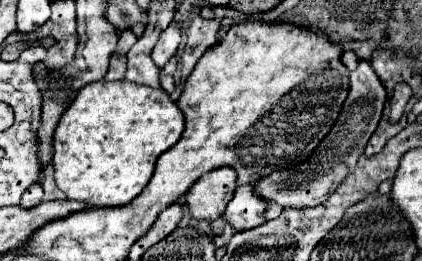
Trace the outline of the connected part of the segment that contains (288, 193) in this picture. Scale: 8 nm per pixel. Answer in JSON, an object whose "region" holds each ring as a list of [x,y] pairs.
{"region":[[[366,62],[358,64],[358,68],[350,74],[350,94],[342,106],[342,112],[338,114],[334,128],[330,128],[322,144],[318,144],[318,148],[302,164],[298,164],[298,168],[276,170],[272,172],[272,176],[256,180],[254,192],[268,204],[274,202],[282,208],[310,208],[314,204],[326,202],[326,196],[330,196],[330,192],[334,192],[338,184],[342,184],[346,174],[354,170],[360,154],[364,154],[364,148],[382,116],[384,102],[386,90],[376,72]]]}

